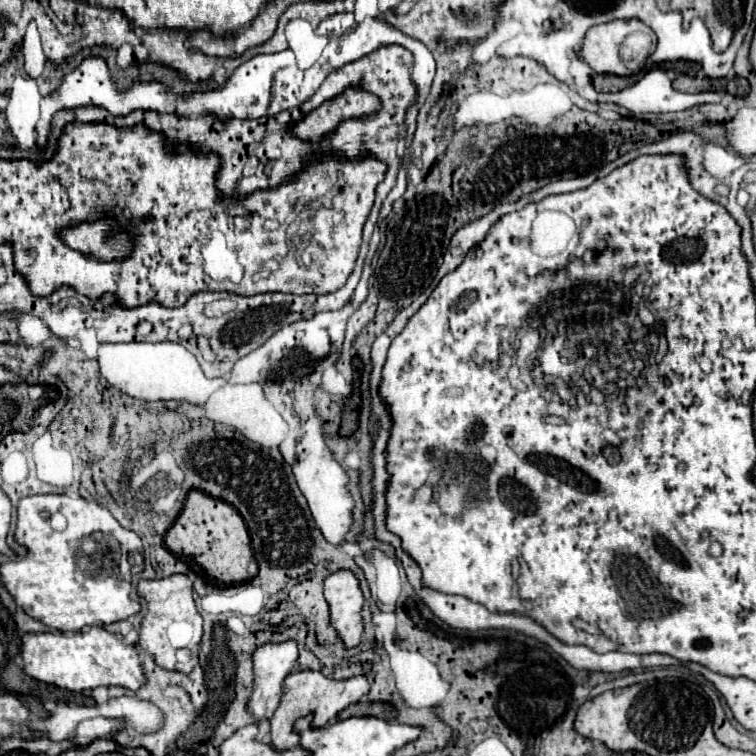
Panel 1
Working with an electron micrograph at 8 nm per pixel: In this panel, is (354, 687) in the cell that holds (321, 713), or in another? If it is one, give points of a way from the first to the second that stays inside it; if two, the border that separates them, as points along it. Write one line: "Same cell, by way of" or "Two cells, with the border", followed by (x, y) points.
Same cell, by way of (325, 713)

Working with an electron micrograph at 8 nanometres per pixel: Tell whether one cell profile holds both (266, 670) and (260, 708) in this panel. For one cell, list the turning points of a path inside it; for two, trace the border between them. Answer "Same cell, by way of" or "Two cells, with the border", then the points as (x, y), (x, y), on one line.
Same cell, by way of (263, 700)

